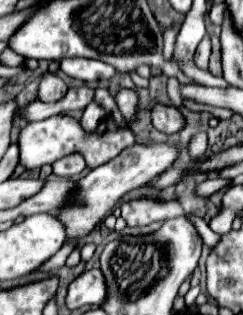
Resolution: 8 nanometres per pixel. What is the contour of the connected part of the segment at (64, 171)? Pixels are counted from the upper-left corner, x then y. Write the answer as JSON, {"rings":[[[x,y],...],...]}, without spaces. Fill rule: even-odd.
{"rings":[[[70,154],[70,156],[56,160],[52,164],[52,168],[54,168],[54,174],[58,178],[78,178],[86,170],[86,162],[80,154]]]}

